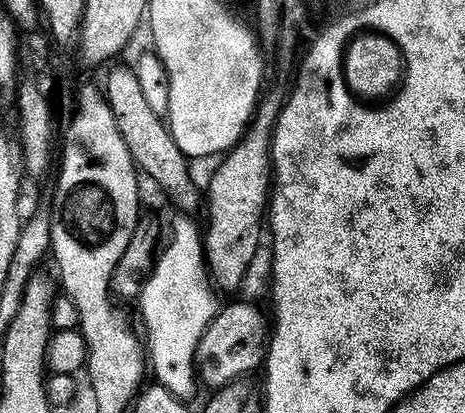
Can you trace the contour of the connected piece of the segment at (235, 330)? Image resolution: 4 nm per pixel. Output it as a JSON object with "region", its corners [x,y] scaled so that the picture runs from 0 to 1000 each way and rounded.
{"region":[[[505,724],[505,736],[480,734],[439,799],[417,860],[422,908],[452,944],[480,939],[503,920],[518,920],[566,889],[576,831],[576,765],[561,755],[553,734]]]}

